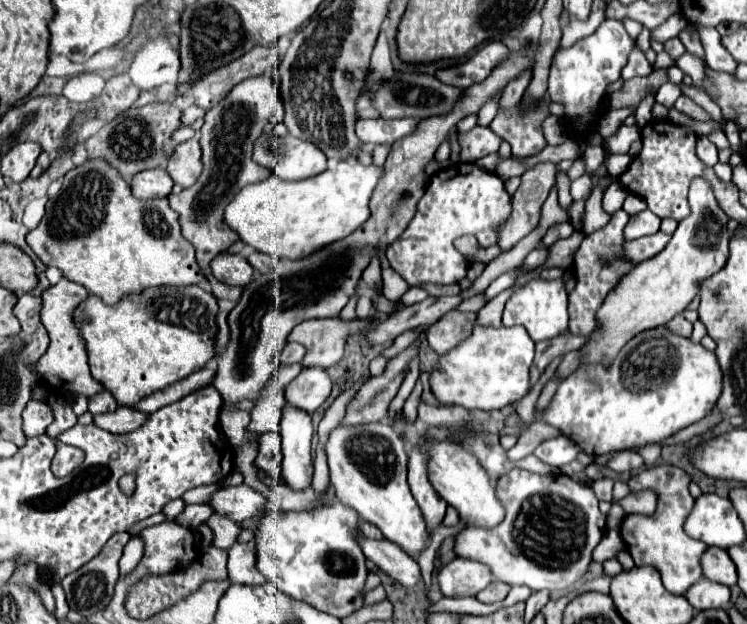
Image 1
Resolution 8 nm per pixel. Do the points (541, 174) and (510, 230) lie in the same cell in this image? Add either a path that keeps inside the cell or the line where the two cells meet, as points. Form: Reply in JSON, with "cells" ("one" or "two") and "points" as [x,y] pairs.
{"cells":"one","points":[[525,197]]}

